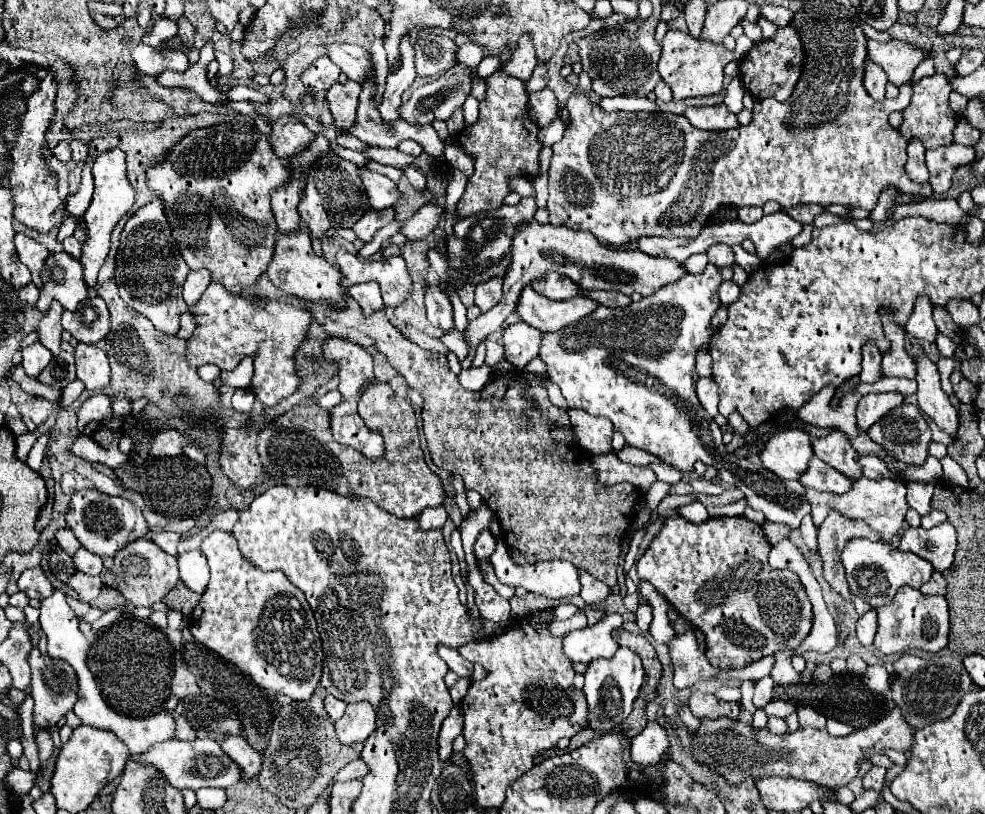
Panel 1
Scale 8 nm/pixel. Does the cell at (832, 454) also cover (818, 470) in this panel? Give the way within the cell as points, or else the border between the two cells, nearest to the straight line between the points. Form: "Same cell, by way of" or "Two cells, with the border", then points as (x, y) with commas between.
Two cells, with the border (814, 456), (836, 469), (837, 472), (845, 475), (845, 478), (853, 479), (853, 481)

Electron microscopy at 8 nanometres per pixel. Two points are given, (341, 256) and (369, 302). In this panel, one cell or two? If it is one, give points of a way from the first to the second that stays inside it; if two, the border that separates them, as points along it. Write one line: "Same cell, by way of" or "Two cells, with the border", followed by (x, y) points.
Two cells, with the border (346, 289), (352, 287), (352, 285), (357, 285), (360, 283), (376, 282), (377, 286), (380, 286), (382, 301), (384, 302), (385, 309)

